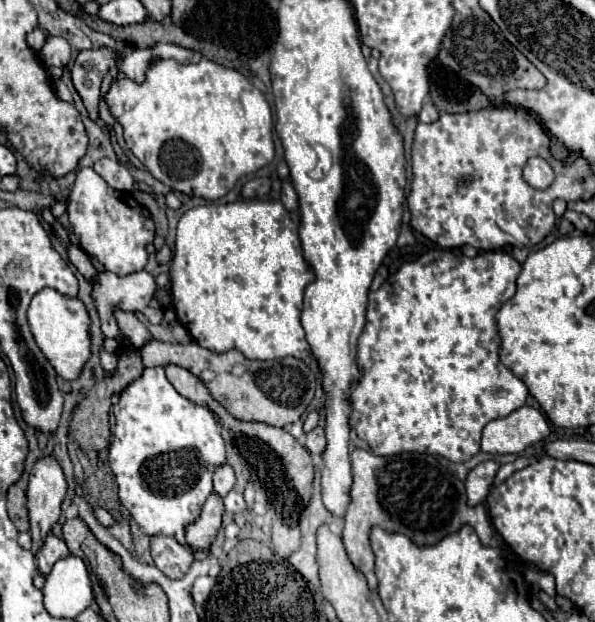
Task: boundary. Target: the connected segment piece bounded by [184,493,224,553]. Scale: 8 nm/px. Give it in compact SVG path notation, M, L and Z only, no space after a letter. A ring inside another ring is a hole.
M212 493L208 497L208 503L204 503L200 517L194 523L188 523L184 533L186 541L192 547L192 551L206 551L218 537L218 531L222 527L222 499Z

